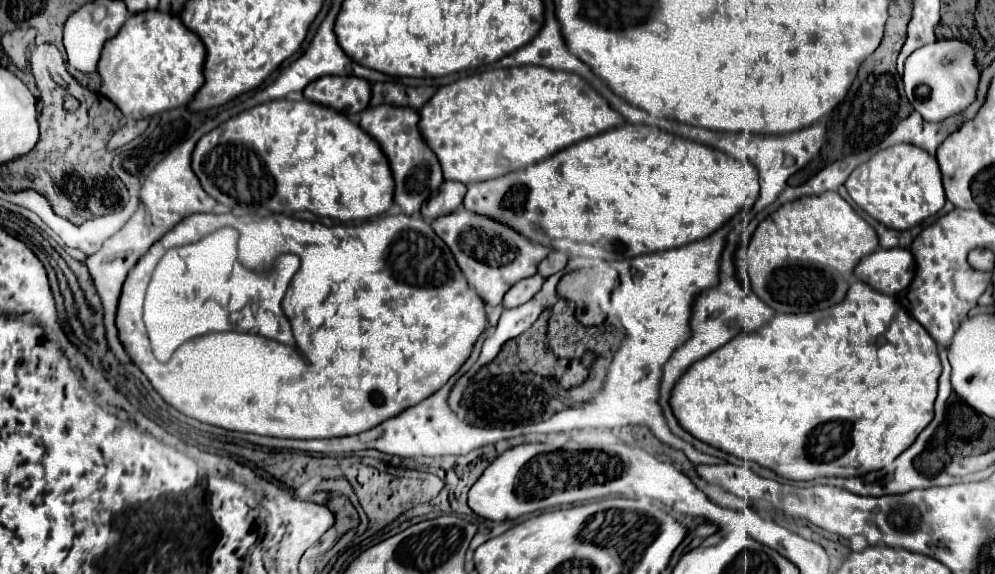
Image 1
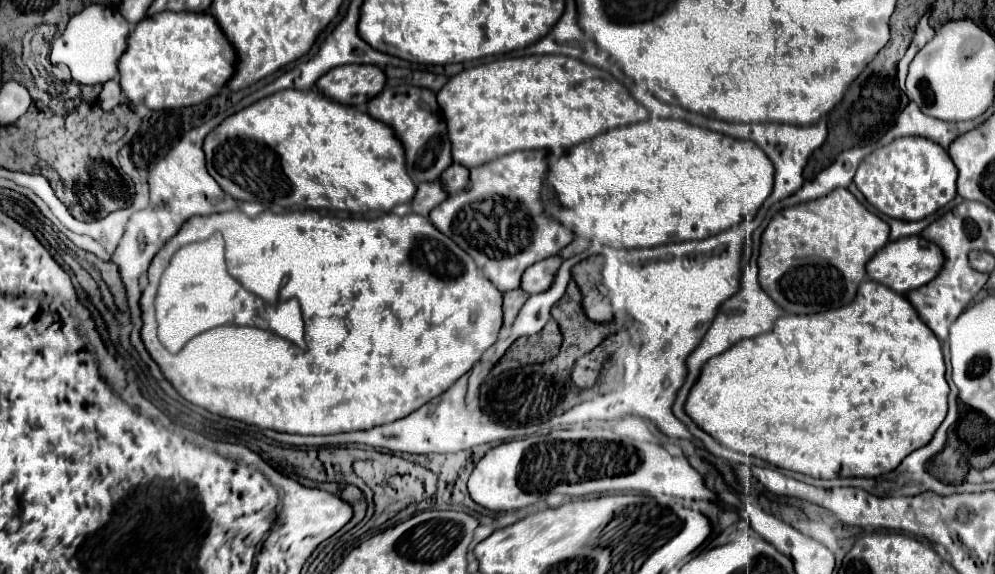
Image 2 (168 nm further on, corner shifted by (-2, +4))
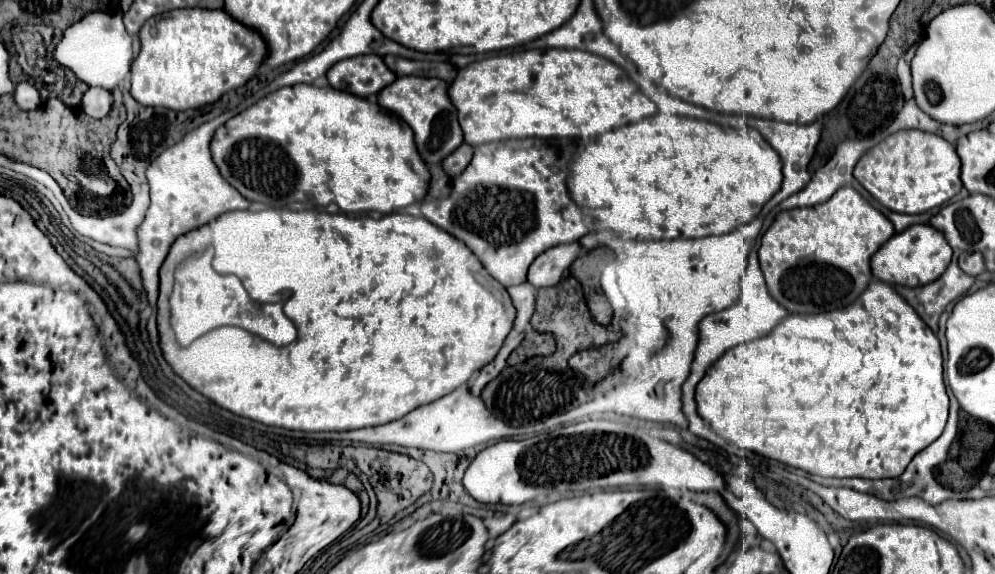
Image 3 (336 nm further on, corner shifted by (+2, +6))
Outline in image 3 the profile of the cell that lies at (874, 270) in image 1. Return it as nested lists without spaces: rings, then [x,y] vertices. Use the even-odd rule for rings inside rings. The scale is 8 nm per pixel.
[[[915,224],[907,230],[889,238],[871,258],[873,276],[887,284],[901,284],[901,286],[925,286],[937,280],[939,274],[945,272],[947,264],[951,262],[951,246],[947,244],[945,236],[931,228],[929,224]]]

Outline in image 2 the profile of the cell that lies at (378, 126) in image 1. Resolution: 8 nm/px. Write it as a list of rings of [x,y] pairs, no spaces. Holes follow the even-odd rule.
[[[407,84],[389,86],[379,96],[367,102],[367,114],[375,120],[389,124],[395,130],[395,136],[405,146],[407,172],[415,184],[433,182],[447,166],[451,166],[451,142],[445,132],[445,122],[437,106],[435,92]]]

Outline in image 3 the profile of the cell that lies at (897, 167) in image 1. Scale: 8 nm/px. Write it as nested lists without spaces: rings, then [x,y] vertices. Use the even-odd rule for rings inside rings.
[[[899,130],[873,146],[855,166],[859,184],[889,210],[919,214],[937,208],[961,192],[961,160],[951,142],[923,130]]]

